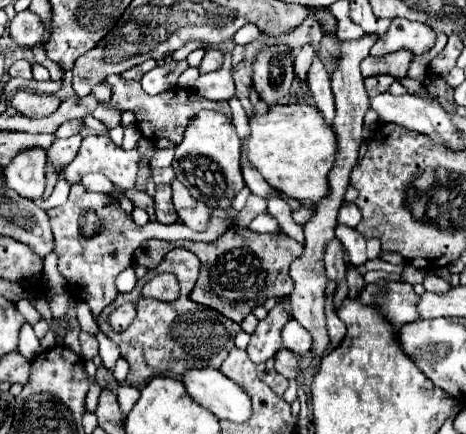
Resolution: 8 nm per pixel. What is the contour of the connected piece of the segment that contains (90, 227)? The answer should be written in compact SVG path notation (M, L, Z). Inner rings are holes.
M76 184L70 188L68 202L60 208L52 208L48 212L50 224L52 224L52 234L56 242L56 252L58 252L58 270L66 278L68 286L72 288L70 294L78 302L90 304L92 316L98 322L102 310L114 302L118 296L116 288L116 276L132 264L134 250L148 238L160 238L160 240L180 240L180 238L190 238L190 240L216 240L226 226L230 226L228 220L224 218L212 218L202 232L190 230L182 222L174 224L160 224L160 222L148 222L144 226L136 226L132 222L132 216L126 214L120 206L118 200L106 194L96 194L88 192L82 184Z

